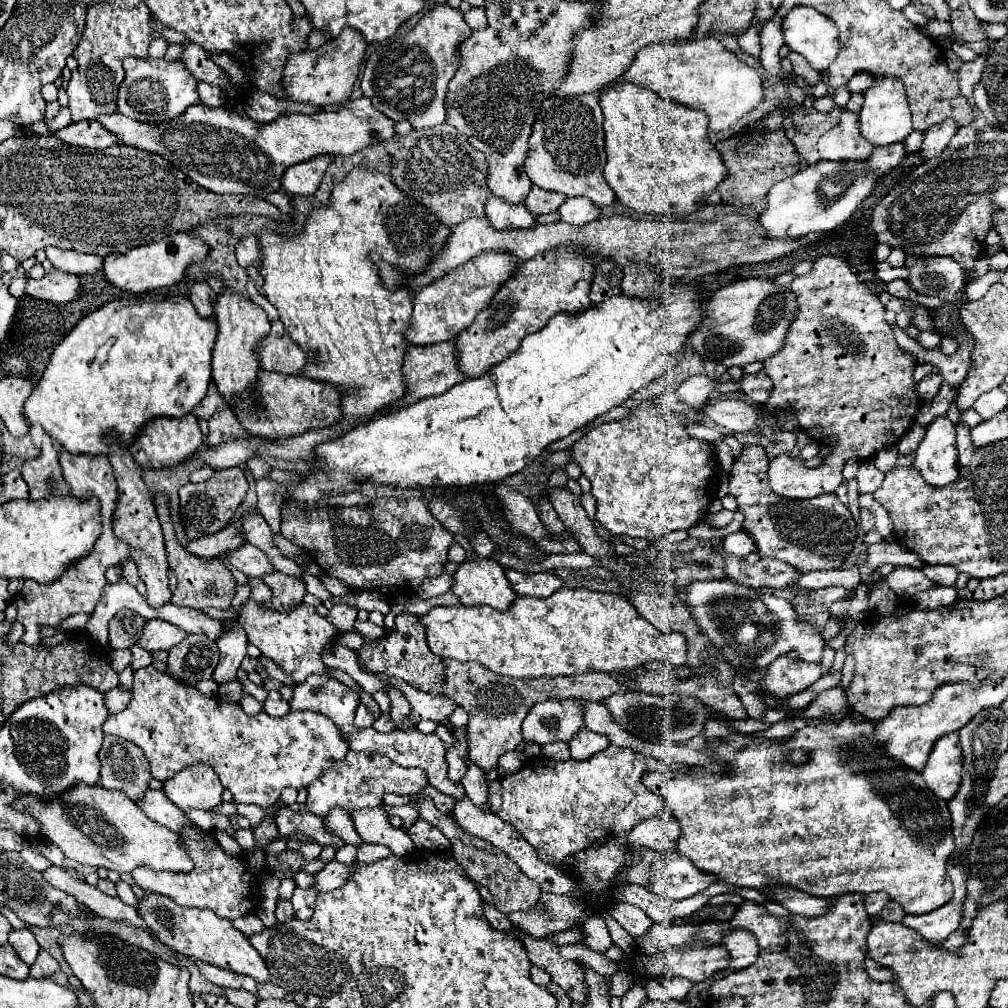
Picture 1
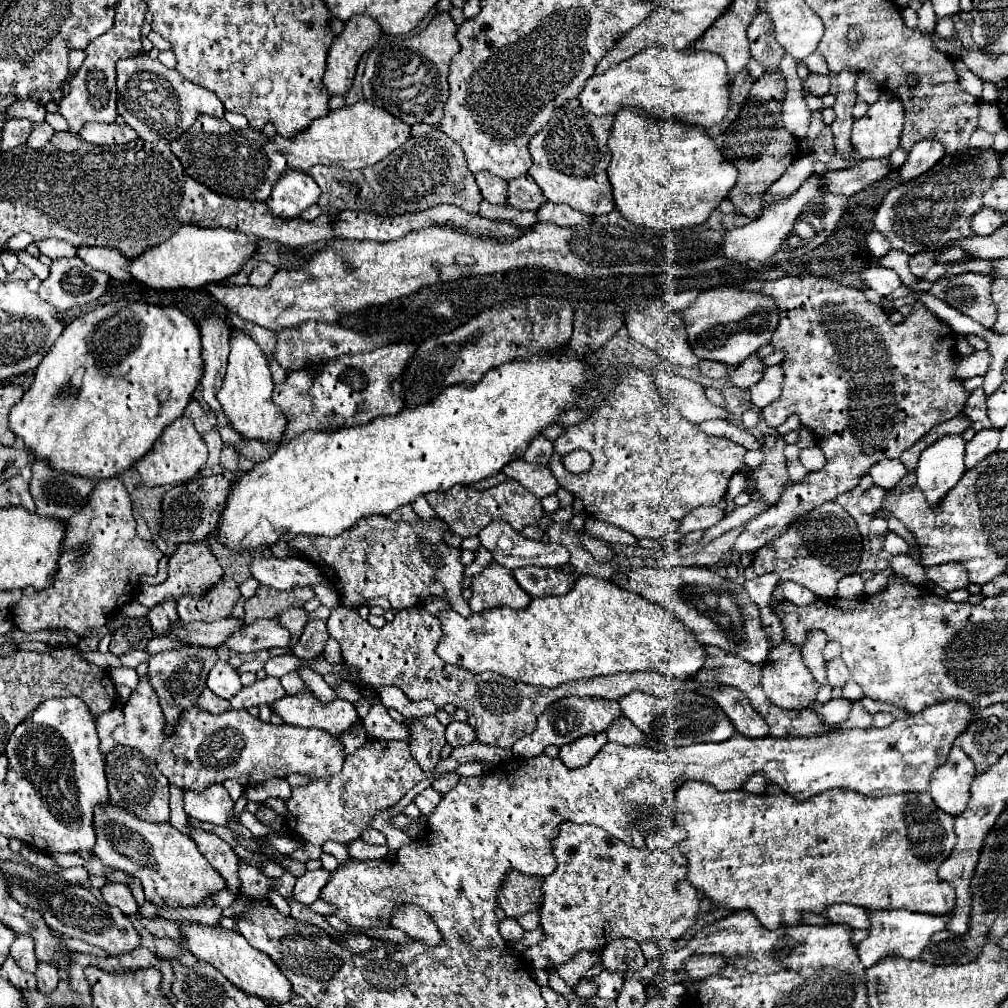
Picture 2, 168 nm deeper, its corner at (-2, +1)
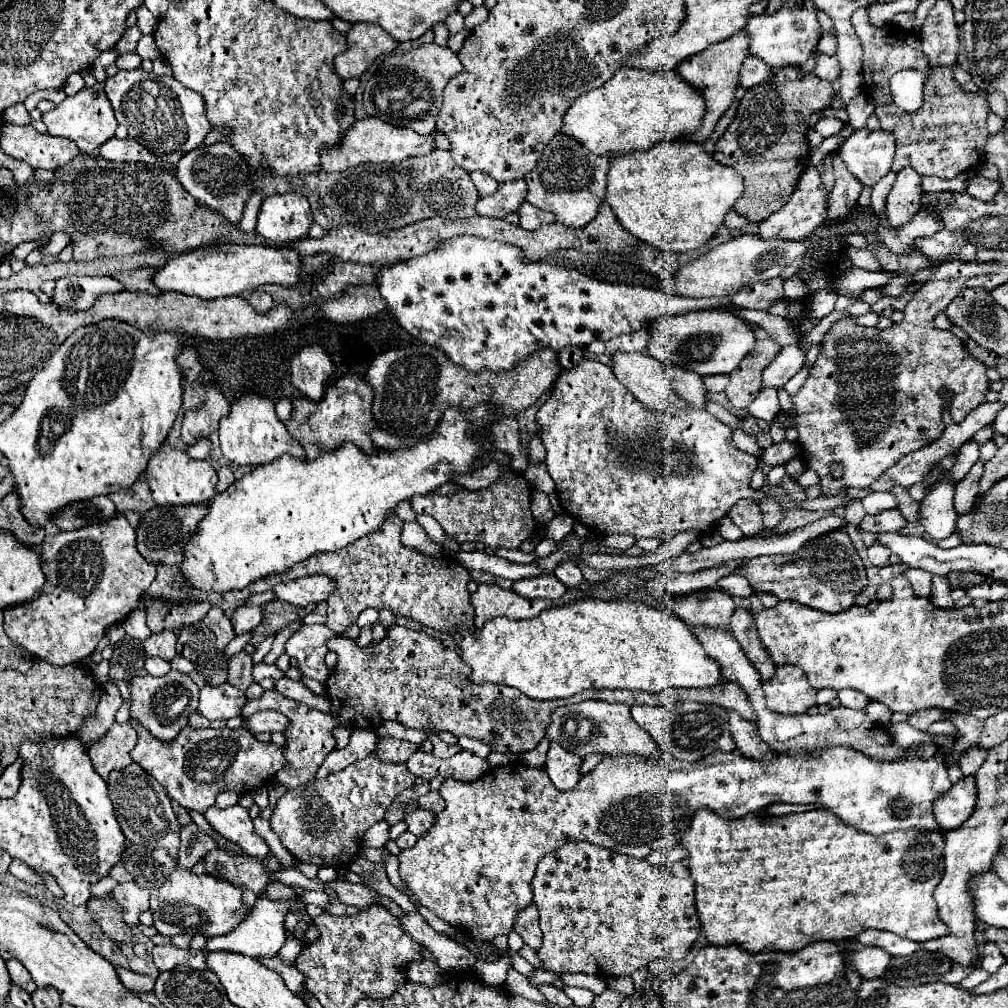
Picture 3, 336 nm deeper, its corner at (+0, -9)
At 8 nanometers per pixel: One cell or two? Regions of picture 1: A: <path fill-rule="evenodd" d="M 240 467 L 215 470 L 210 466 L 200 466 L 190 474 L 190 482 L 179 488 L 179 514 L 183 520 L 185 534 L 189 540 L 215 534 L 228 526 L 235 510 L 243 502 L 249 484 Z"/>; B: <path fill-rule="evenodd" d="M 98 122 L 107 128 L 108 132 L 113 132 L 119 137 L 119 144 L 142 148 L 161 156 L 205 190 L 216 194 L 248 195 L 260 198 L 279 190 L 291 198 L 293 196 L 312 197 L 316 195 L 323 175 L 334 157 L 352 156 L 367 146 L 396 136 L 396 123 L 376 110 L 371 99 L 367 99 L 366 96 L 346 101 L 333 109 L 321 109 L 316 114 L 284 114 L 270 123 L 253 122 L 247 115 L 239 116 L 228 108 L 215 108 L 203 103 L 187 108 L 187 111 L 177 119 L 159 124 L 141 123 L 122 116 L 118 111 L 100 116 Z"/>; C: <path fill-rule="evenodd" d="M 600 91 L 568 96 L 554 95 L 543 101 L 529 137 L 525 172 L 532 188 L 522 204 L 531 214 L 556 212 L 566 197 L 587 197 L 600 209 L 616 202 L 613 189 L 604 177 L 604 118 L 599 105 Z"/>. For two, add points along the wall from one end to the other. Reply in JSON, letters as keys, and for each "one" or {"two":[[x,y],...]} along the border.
{"A":{"two":[[215,470],[203,481],[190,481]]},"B":{"two":[[333,157],[320,154],[291,165],[279,180],[279,187],[281,189]]},"C":{"two":[[532,184],[534,183],[547,191],[557,191],[565,197]]}}

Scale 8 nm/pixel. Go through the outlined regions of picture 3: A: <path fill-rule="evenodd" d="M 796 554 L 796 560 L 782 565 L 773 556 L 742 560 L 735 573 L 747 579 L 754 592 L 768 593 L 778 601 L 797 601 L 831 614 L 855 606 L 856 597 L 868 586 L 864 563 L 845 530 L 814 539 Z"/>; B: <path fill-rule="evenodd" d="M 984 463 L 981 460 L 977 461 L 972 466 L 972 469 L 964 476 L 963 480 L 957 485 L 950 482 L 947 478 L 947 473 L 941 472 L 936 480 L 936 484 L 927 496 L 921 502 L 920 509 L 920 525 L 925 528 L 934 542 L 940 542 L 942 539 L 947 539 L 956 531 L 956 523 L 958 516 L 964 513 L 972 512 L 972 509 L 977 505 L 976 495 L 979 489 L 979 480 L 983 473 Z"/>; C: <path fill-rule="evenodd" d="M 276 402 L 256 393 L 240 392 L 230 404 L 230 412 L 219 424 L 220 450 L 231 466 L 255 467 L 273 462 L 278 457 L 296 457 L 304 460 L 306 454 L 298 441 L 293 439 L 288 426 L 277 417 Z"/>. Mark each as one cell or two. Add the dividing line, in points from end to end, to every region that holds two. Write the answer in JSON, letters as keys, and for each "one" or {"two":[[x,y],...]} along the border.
{"A":"one","B":{"two":[[956,485],[952,499],[954,511],[958,515]]},"C":"one"}

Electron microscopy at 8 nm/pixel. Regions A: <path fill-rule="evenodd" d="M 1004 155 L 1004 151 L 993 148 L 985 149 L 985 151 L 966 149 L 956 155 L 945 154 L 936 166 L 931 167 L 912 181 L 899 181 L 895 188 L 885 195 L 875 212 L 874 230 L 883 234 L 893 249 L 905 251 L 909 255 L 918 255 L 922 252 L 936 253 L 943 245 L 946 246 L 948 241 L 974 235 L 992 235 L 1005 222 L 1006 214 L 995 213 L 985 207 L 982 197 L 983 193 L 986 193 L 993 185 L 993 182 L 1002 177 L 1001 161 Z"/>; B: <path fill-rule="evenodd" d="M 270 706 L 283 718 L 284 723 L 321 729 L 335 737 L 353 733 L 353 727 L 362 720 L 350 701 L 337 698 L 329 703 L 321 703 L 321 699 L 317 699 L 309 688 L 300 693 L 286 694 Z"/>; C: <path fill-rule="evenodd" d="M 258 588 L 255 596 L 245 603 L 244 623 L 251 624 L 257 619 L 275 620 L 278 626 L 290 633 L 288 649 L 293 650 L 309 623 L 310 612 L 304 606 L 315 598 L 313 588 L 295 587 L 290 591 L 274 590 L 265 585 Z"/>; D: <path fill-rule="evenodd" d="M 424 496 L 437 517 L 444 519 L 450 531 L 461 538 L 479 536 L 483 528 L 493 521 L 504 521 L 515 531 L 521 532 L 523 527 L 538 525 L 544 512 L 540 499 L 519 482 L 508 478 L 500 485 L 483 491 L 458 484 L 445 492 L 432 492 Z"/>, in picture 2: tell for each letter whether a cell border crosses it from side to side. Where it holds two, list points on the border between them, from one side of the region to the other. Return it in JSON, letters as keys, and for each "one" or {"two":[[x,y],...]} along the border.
{"A":{"two":[[983,205],[970,221],[970,229],[974,234]]},"B":"one","C":{"two":[[303,607],[290,606],[283,610],[275,619]]},"D":"one"}

